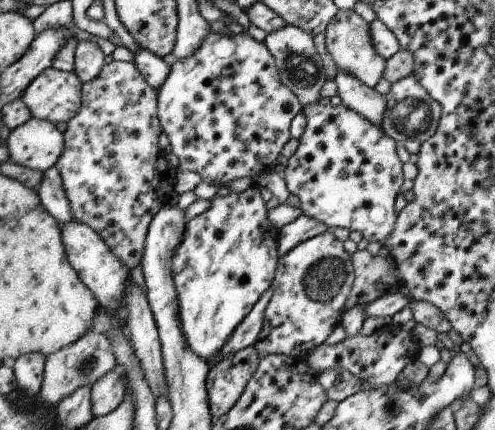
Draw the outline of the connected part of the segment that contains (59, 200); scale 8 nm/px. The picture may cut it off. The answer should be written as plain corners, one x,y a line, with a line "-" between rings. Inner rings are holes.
55,166
43,172
36,192
45,211
49,212
61,225
75,220
60,173

